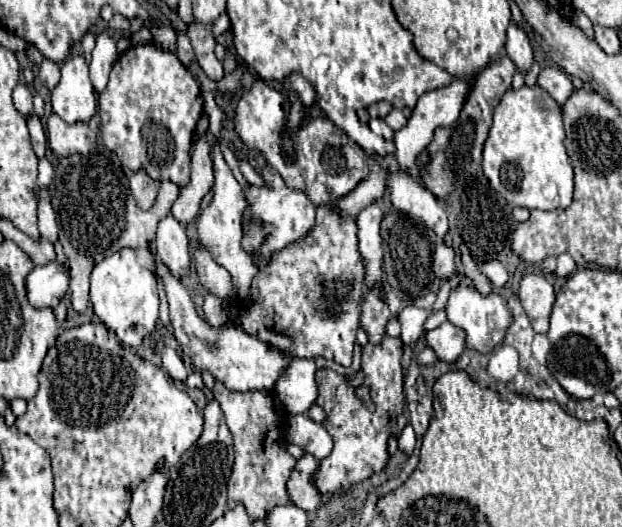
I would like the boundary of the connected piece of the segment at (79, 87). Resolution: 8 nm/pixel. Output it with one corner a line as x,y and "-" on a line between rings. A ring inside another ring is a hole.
71,54
61,68
61,80
51,92
53,112
65,122
87,122
97,110
97,96
89,80
89,64
83,54

